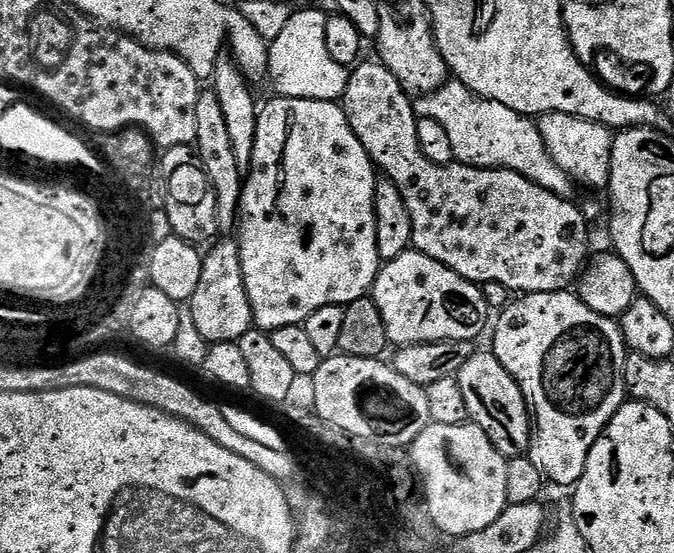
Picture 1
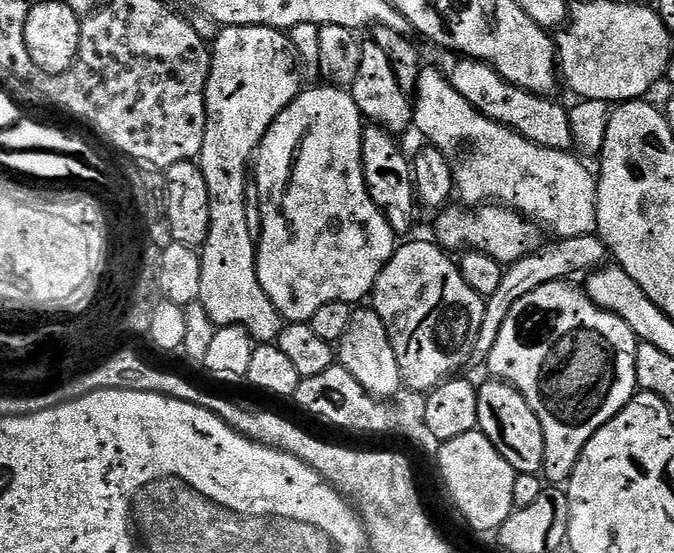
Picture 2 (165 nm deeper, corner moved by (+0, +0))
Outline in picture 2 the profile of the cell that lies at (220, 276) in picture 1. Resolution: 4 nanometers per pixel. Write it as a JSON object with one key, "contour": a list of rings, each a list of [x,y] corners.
{"contour":[[[264,26],[221,27],[210,51],[212,69],[204,95],[208,117],[206,134],[202,138],[202,150],[198,157],[200,169],[206,178],[206,190],[210,190],[210,230],[206,242],[199,249],[202,262],[202,290],[199,302],[217,328],[242,326],[251,334],[253,341],[270,344],[280,337],[280,331],[284,329],[286,321],[258,282],[258,244],[250,238],[249,223],[246,222],[246,190],[250,183],[250,165],[266,130],[272,125],[274,118],[278,118],[278,114],[282,114],[282,110],[286,110],[286,106],[290,106],[290,102],[294,102],[294,98],[302,91],[302,61],[296,54],[291,35],[285,34],[281,29]]]}

